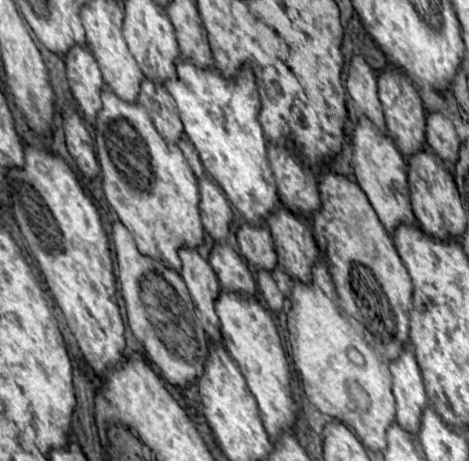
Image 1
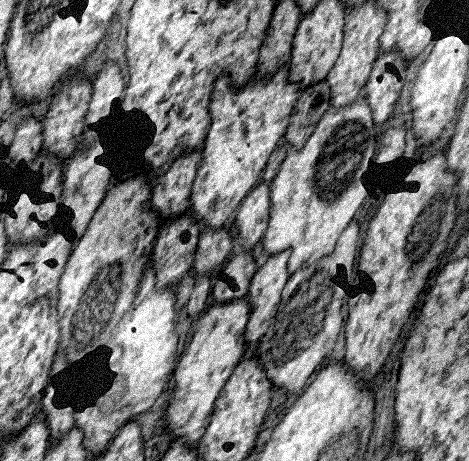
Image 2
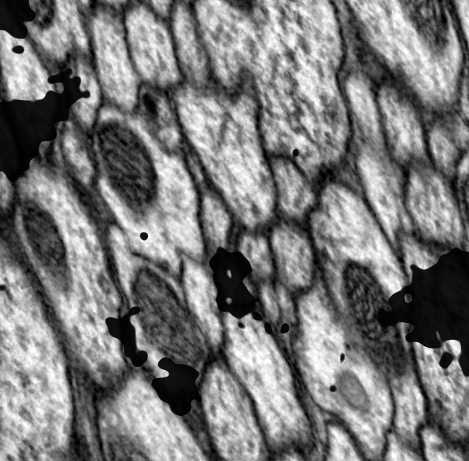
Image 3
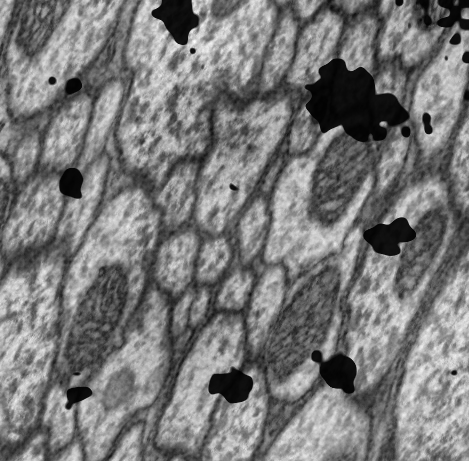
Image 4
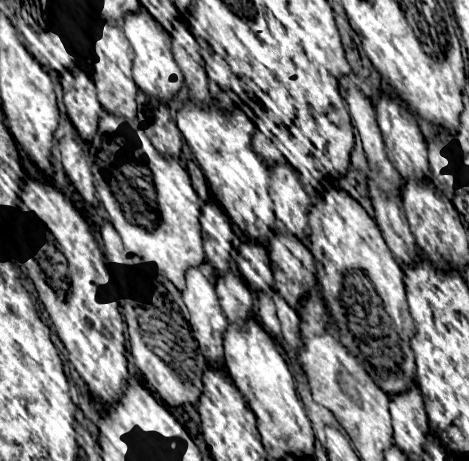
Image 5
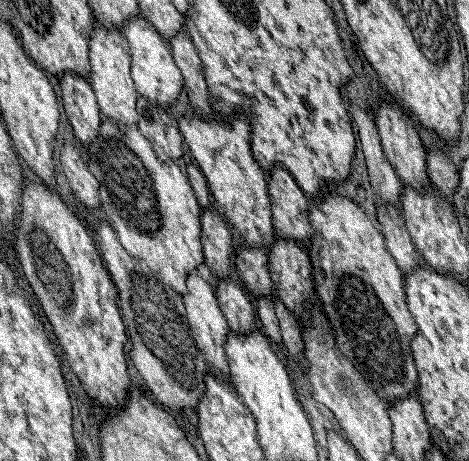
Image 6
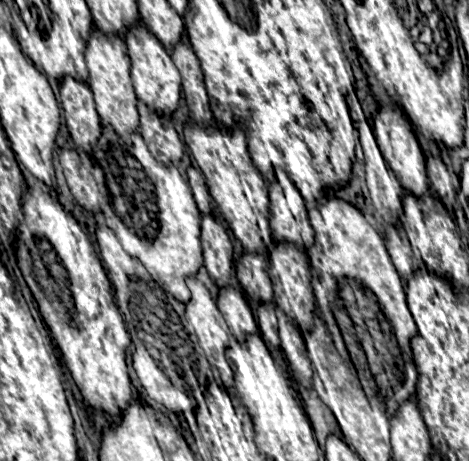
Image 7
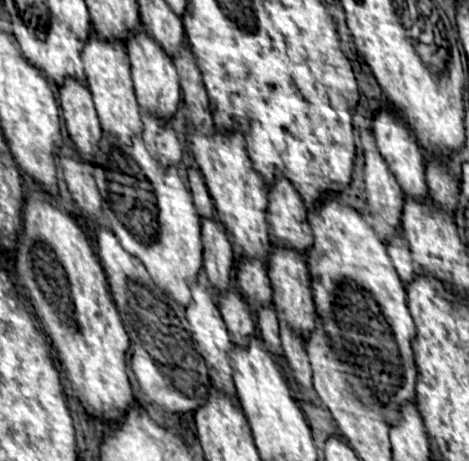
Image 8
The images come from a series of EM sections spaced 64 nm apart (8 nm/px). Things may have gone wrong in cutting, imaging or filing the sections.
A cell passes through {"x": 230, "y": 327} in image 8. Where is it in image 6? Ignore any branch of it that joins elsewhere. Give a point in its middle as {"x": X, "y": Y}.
{"x": 238, "y": 310}

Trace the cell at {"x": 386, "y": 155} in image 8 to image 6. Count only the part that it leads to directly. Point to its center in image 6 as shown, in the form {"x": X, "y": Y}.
{"x": 401, "y": 142}

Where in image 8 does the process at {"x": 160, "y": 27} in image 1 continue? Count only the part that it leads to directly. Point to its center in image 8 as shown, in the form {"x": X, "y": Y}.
{"x": 157, "y": 87}

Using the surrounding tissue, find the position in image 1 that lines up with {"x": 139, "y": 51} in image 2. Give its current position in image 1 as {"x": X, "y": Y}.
{"x": 329, "y": 51}

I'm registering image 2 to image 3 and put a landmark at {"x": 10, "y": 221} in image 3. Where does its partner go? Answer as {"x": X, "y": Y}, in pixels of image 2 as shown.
{"x": 458, "y": 221}

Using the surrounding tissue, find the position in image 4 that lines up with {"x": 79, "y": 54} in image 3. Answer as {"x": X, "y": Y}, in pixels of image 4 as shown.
{"x": 389, "y": 54}

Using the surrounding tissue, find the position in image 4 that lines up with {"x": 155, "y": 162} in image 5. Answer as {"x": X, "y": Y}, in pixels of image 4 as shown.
{"x": 313, "y": 162}

